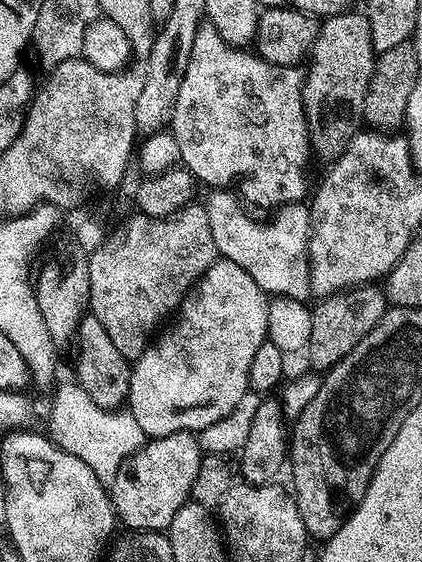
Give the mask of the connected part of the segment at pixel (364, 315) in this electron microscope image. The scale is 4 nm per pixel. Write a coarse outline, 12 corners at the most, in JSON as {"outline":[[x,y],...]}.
{"outline":[[377,285],[329,294],[311,309],[309,369],[330,370],[380,324]]}

